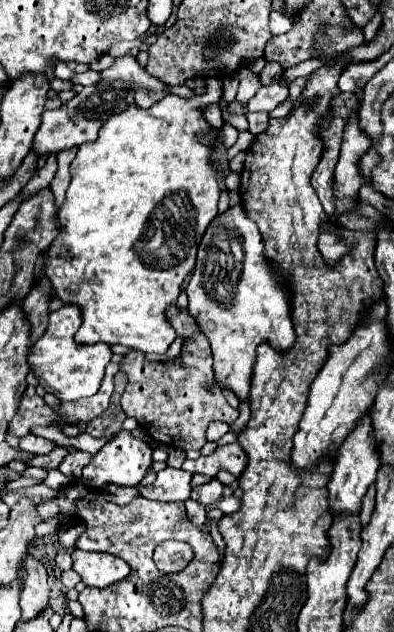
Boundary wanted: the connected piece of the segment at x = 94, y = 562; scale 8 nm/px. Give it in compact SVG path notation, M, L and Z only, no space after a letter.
M74 550L72 562L72 570L80 574L82 582L94 588L106 588L108 584L120 582L130 574L130 566L122 558L104 552Z

